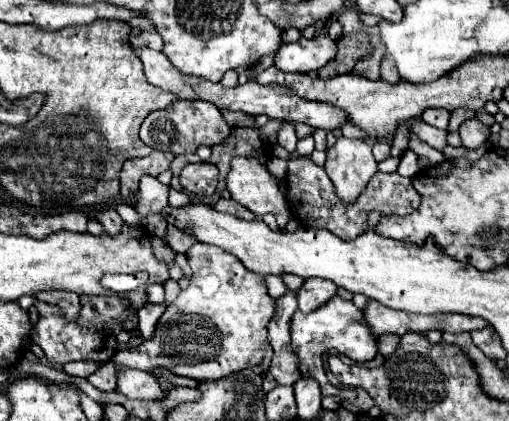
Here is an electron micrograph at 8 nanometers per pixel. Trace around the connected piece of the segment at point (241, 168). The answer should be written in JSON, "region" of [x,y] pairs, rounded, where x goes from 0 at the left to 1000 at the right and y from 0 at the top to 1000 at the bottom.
{"region":[[[460,373],[452,406],[448,406],[448,420],[444,420],[444,449],[452,454],[460,477],[468,477],[475,492],[491,496],[503,515],[534,506],[542,515],[542,530],[550,534],[550,544],[558,544],[558,534],[570,525],[570,492],[566,492],[558,458],[546,444],[546,425],[538,416],[530,416],[523,392],[511,387],[507,378],[499,378],[499,373]]]}

